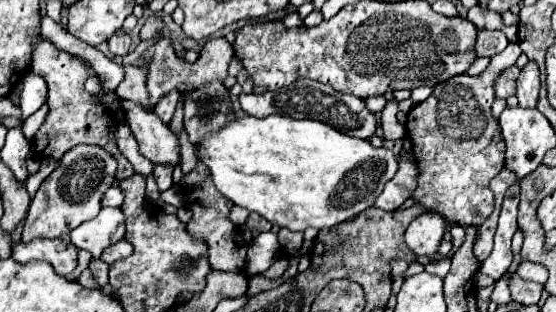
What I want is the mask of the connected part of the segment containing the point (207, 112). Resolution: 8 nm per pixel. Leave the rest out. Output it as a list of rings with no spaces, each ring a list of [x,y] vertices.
[[[209,37],[209,41],[199,51],[199,59],[195,63],[185,63],[175,55],[175,49],[169,39],[159,39],[155,45],[151,45],[139,59],[147,63],[141,65],[141,69],[147,69],[147,93],[151,105],[157,105],[161,97],[165,97],[169,91],[179,89],[181,83],[189,83],[195,89],[181,91],[183,97],[183,111],[185,111],[185,131],[189,135],[189,141],[199,149],[205,135],[219,131],[229,121],[235,119],[235,111],[231,107],[231,93],[223,85],[227,77],[227,65],[233,57],[233,47],[227,43],[225,37]]]

